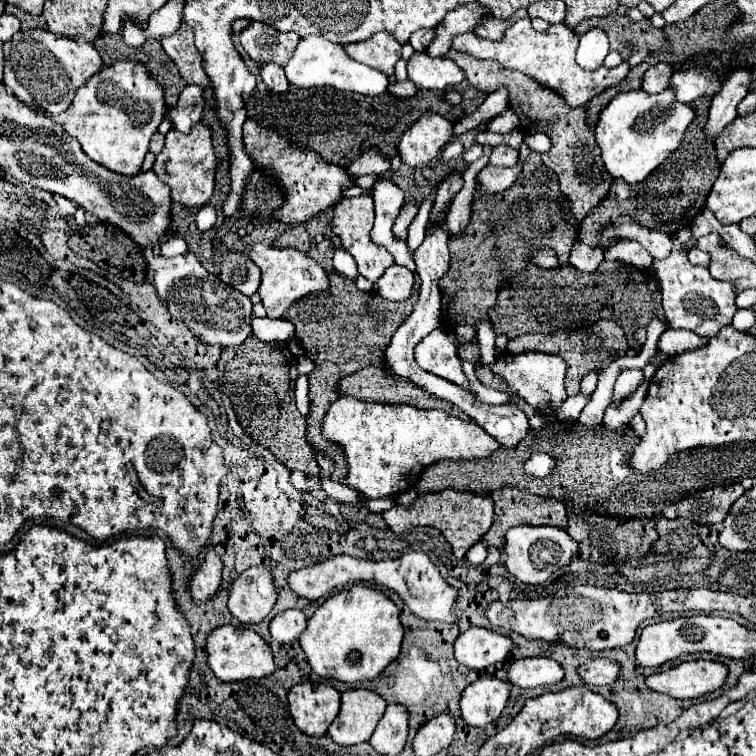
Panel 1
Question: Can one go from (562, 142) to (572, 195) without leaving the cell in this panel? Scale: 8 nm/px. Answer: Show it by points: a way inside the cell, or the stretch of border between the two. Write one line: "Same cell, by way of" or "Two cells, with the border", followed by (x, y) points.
Same cell, by way of (565, 162), (573, 195)

